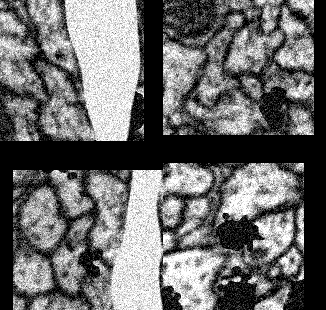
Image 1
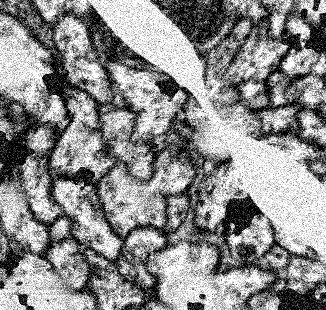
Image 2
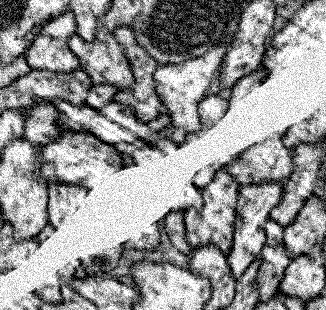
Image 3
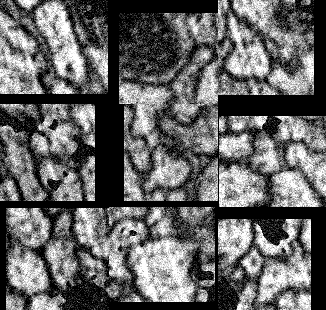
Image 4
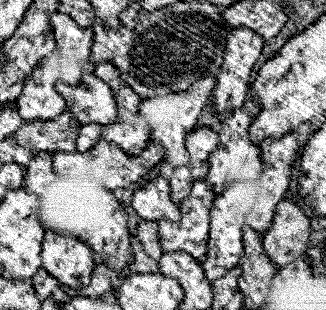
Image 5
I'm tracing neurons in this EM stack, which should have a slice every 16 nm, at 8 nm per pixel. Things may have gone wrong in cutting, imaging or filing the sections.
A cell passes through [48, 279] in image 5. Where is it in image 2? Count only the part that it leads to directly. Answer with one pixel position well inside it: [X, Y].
[278, 257]

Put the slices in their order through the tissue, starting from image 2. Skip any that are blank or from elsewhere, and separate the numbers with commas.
2, 3, 1, 4, 5

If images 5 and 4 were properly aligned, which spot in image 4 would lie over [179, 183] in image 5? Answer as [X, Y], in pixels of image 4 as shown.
[141, 153]

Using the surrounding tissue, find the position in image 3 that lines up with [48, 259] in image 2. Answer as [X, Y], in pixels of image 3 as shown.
[285, 264]

